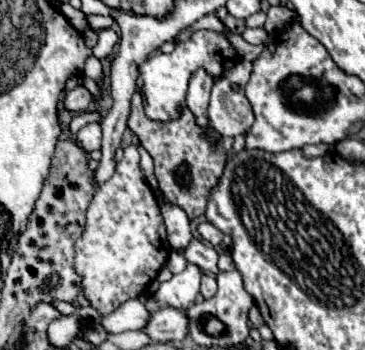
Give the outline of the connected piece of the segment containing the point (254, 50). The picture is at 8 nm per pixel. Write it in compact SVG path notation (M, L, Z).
M228 32L228 38L230 38L230 42L236 46L236 50L238 50L240 58L250 60L250 62L252 62L252 60L256 60L256 58L266 50L266 44L252 46L252 44L244 42L244 40L242 40L242 36L238 36L238 34L230 34L230 32Z

